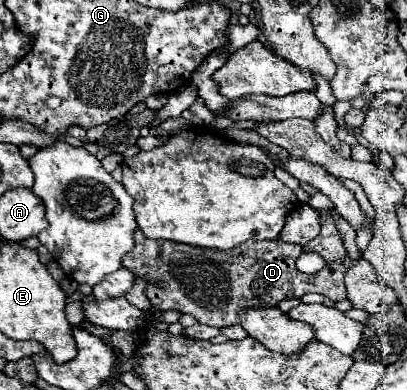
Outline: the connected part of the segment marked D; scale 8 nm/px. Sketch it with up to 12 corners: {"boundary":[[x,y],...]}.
{"boundary":[[140,231],[124,267],[146,297],[216,329],[320,293],[342,263],[296,269],[302,245],[204,249]]}

